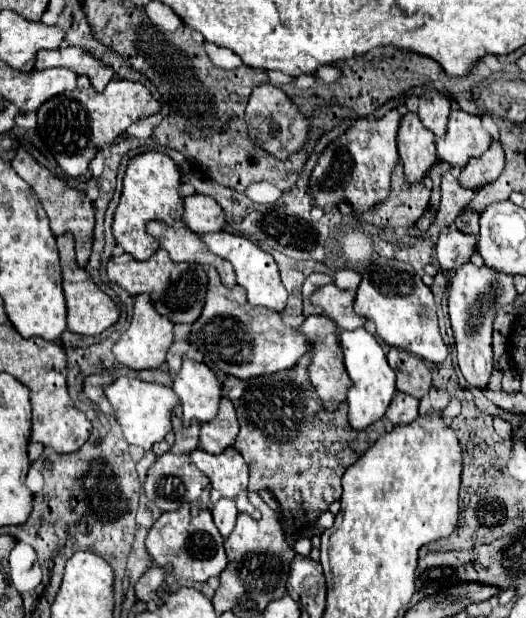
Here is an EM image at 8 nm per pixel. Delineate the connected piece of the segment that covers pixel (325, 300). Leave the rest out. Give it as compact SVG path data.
M328 284L328 286L322 286L320 290L316 290L310 296L310 302L320 306L324 316L334 320L338 324L338 328L354 330L356 326L366 324L366 318L360 318L352 308L354 298L356 298L354 290L342 290L334 284Z

